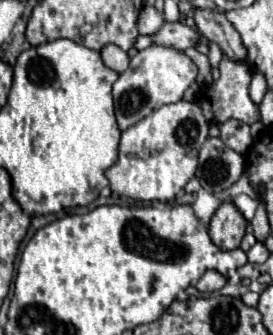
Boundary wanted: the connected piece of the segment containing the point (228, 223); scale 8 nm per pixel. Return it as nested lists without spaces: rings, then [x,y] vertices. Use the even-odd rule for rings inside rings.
[[[230,200],[222,202],[208,224],[210,240],[220,250],[234,250],[240,246],[244,232],[246,232],[244,216],[236,210],[236,206]]]

